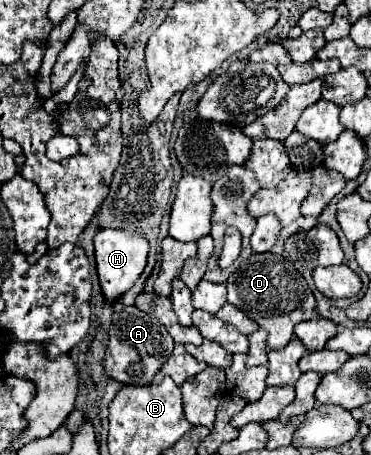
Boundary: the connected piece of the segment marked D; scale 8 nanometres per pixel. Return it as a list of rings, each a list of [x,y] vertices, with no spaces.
[[[253,253],[245,259],[227,281],[227,301],[241,309],[259,327],[267,329],[269,349],[283,349],[291,337],[293,327],[301,321],[309,321],[315,315],[315,297],[303,275],[275,253]]]

